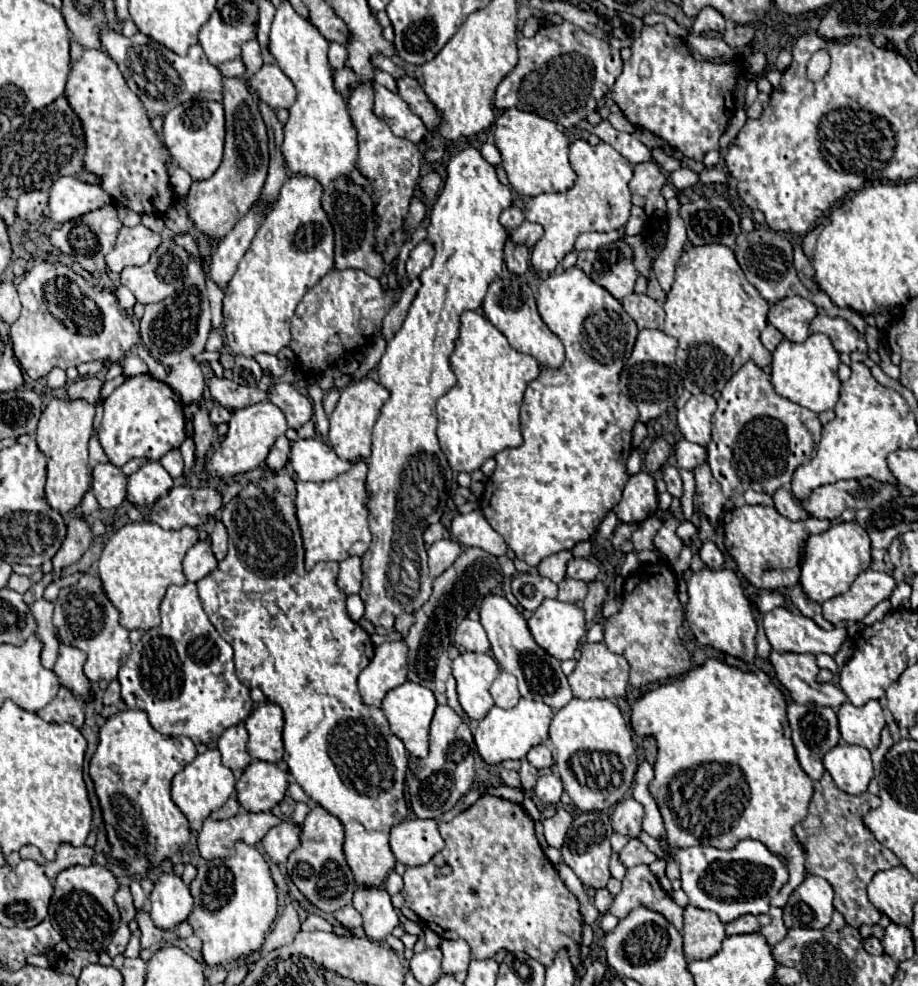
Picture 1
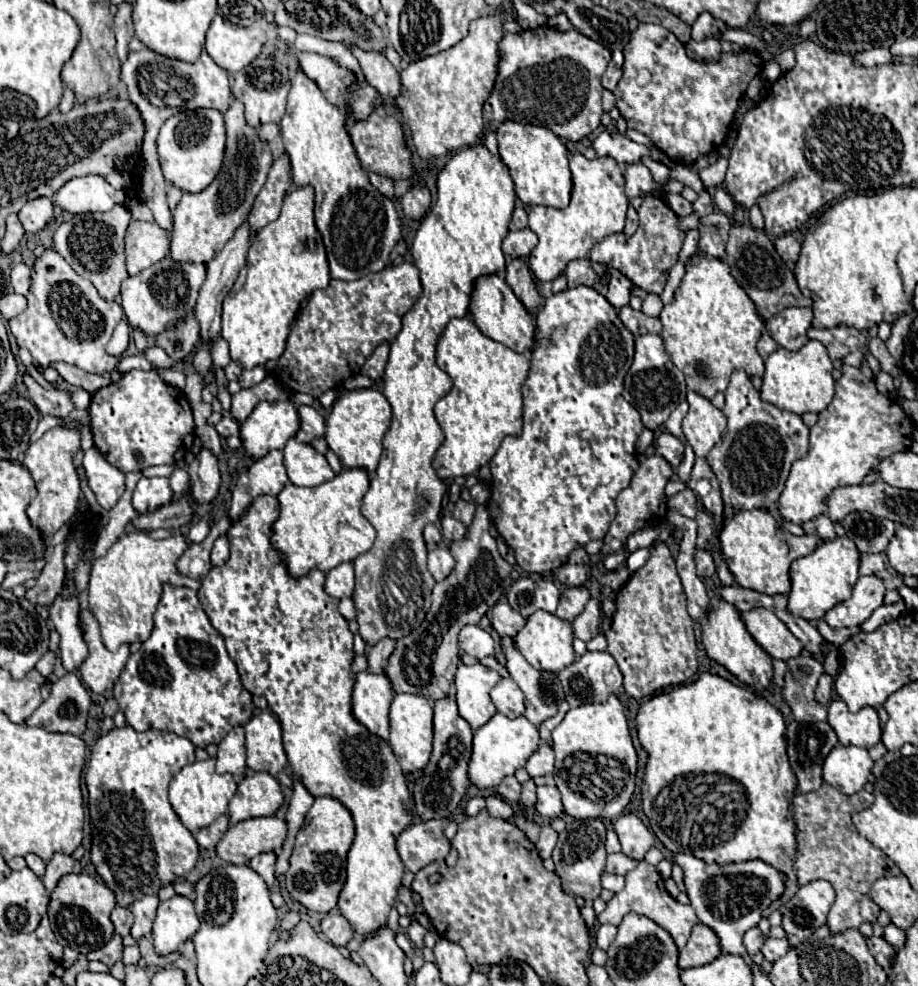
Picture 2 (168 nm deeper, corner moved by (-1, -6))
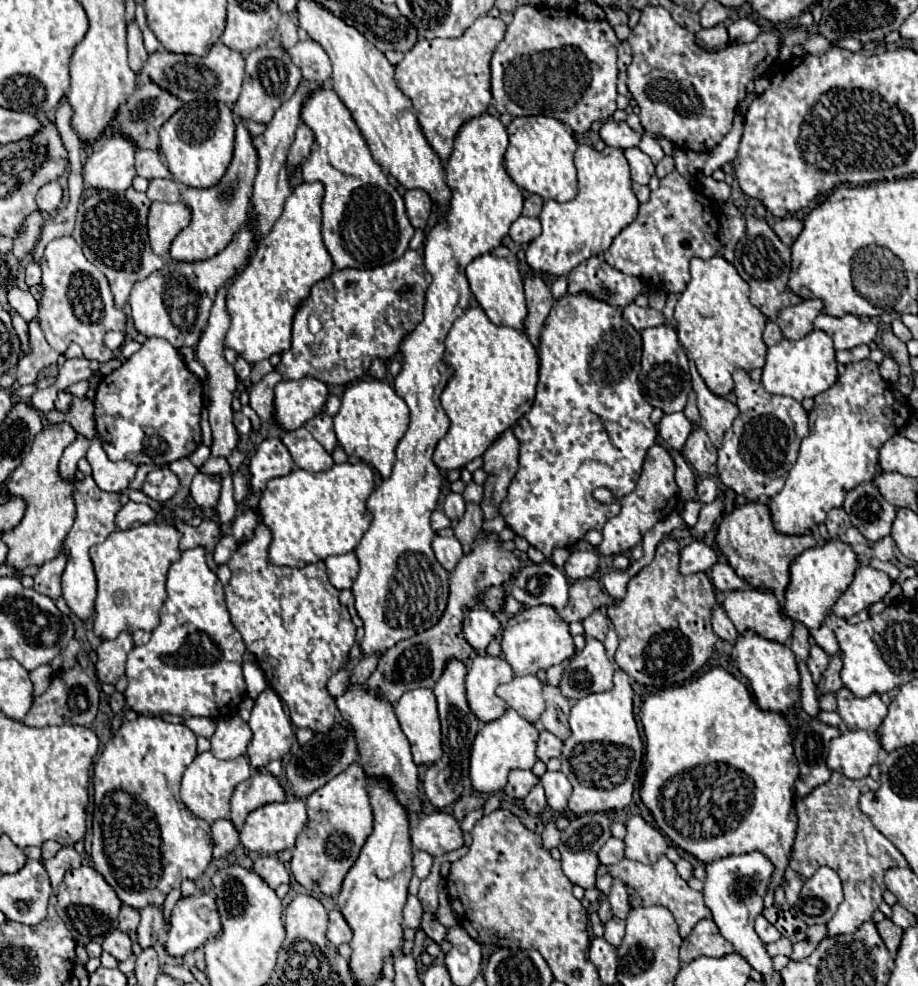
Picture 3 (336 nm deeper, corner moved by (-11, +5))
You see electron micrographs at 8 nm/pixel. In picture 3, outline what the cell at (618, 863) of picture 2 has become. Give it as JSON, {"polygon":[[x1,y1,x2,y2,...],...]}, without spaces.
{"polygon":[[611,837,611,839,609,839,609,841,599,849,599,861,601,861,603,865,619,863,619,861,625,857,625,855,623,855,623,849,625,849,623,841]]}

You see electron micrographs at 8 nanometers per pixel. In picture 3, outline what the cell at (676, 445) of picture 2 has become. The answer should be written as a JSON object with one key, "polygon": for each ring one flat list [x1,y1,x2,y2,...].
{"polygon":[[669,413,669,415,663,415,657,429,659,429,659,435,661,435,663,443,669,449,681,451,689,433,691,433,691,423,683,413]]}

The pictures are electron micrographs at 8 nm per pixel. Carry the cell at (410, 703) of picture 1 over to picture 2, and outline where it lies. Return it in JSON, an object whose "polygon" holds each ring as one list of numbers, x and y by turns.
{"polygon":[[395,694,389,712,389,726,391,726,389,744,393,746,403,772,423,770,429,762,433,744,433,702,417,694]]}

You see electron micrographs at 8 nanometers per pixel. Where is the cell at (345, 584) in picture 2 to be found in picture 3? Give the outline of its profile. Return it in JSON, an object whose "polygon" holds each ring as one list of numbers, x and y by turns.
{"polygon":[[355,553,327,557,325,569,327,569,327,577,335,589,349,589,359,573,359,561,357,561]]}

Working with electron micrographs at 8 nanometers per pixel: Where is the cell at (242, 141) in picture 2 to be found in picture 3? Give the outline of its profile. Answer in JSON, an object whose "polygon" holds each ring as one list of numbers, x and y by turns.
{"polygon":[[237,123,235,153,233,153,233,161,227,169,227,173,223,175,223,179,209,189,187,187,183,191,183,201,189,205,193,219,191,219,189,227,185,227,171,243,169,257,173,261,189,261,189,263,205,261,229,245,233,235,241,229,241,225,247,219,247,211,249,211,249,203,251,203,251,195,253,195,255,173,257,173,257,153,251,143,251,135,241,123]]}

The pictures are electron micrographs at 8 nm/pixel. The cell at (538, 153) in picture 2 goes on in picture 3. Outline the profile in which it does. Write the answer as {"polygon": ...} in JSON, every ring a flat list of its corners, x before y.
{"polygon":[[515,117,507,127,509,147,505,153,505,169,509,177,525,191,543,199,573,201,577,195,577,175,573,165,575,139,565,123,553,117]]}

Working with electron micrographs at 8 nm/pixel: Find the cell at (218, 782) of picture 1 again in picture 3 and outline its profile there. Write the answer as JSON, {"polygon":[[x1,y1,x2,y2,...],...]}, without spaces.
{"polygon":[[209,751,201,753,195,757,195,761,185,769,183,773,183,781,181,781,181,801,185,803,185,807,199,819,213,823,217,819,227,819,229,817,229,799,233,789,249,779,249,761,245,755,231,759,231,761,223,761,213,757]]}

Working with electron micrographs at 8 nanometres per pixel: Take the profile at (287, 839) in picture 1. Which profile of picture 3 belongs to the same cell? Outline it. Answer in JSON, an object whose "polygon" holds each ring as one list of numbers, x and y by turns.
{"polygon":[[265,855,255,859,253,863,253,871,271,887,275,889,281,883,289,883,289,873,285,869,285,865,275,857,275,855]]}

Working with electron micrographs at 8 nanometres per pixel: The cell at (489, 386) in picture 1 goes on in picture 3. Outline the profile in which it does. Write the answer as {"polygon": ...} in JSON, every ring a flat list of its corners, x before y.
{"polygon":[[469,307,447,333,443,361,453,371,441,393,441,405,451,427,437,443,433,463,451,471,481,457,505,429,513,427,531,409,539,379,539,357,523,331,495,325,481,307]]}

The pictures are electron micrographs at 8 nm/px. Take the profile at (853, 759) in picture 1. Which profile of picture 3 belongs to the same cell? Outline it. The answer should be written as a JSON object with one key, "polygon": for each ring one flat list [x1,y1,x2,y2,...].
{"polygon":[[843,731,829,745,827,767,849,779,863,779,877,763,879,741,867,731]]}

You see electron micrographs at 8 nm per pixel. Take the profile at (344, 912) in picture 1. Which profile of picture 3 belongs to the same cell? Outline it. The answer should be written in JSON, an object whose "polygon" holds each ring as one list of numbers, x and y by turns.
{"polygon":[[333,909,333,911,329,911,329,927,327,927,327,939,335,945,335,947,339,947,341,943,347,943,349,939,351,939,351,929,349,929,349,925,347,925,347,921,343,919,343,915,341,915,341,911,339,909]]}

